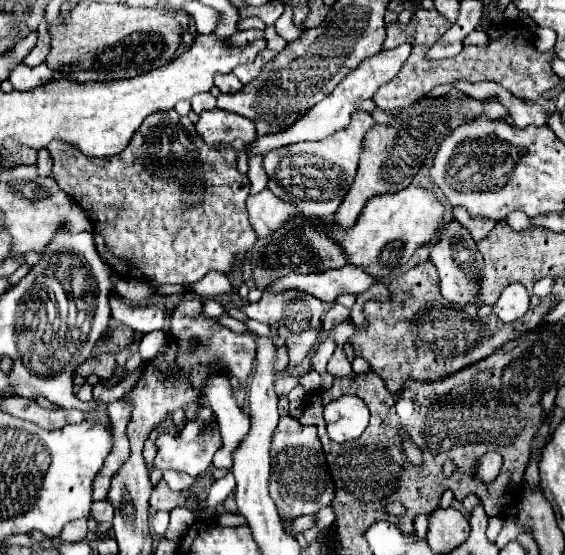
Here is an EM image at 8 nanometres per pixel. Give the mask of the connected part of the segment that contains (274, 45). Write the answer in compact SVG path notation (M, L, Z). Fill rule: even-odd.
M266 26L264 32L267 41L267 48L275 53L280 53L280 51L286 47L287 42L277 34L274 26Z

